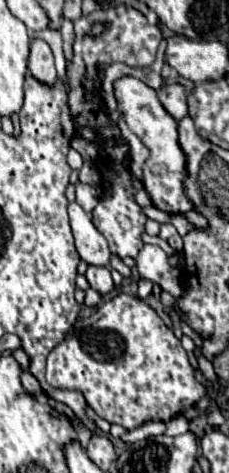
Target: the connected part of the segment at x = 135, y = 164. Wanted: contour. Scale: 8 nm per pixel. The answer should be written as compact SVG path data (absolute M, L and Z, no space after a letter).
M123 116L119 117L118 126L121 130L122 136L124 137L124 139L126 139L130 147L129 164L131 172L139 181L142 181L143 178L142 166L146 159L148 159L149 157L149 151L143 145L140 139L138 139L138 137L130 131Z

